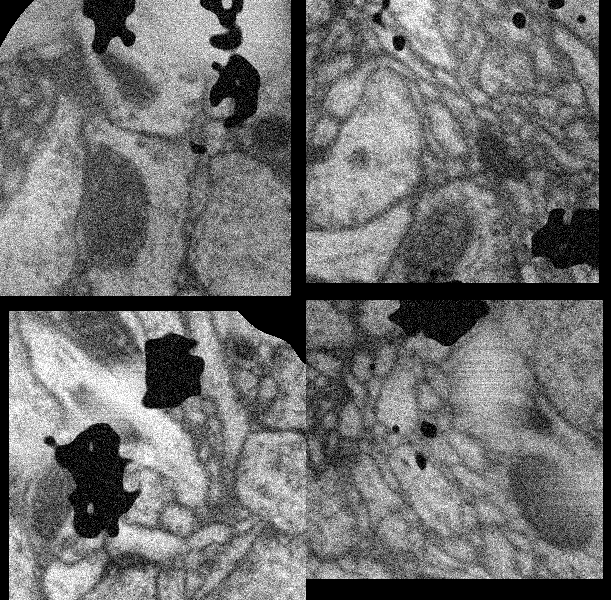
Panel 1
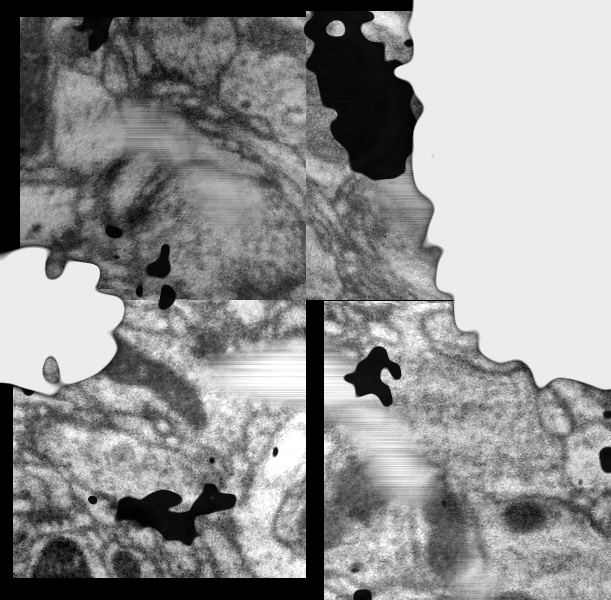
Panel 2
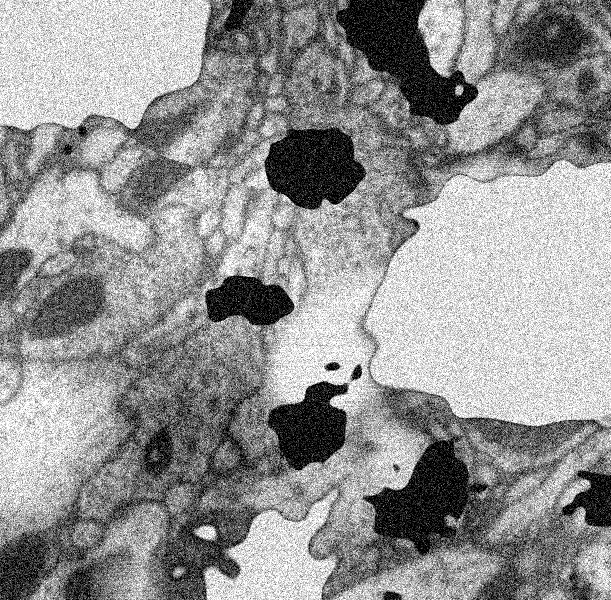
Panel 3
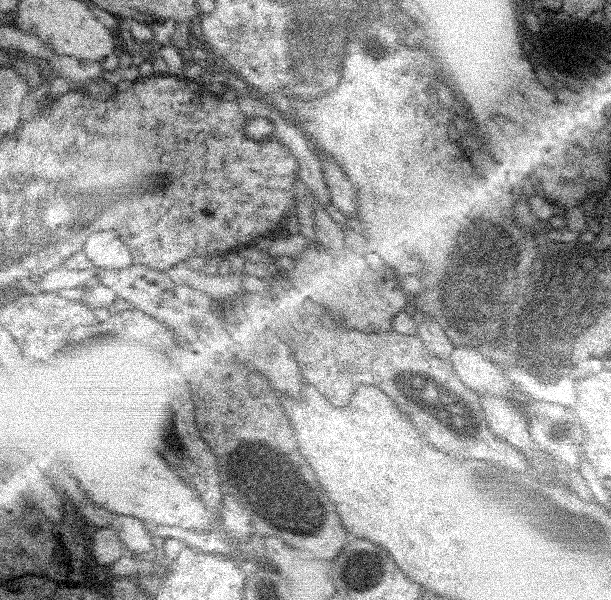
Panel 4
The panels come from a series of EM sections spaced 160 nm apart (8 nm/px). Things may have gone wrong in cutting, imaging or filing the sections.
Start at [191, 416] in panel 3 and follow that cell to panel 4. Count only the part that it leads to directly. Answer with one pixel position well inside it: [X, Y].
[335, 359]

